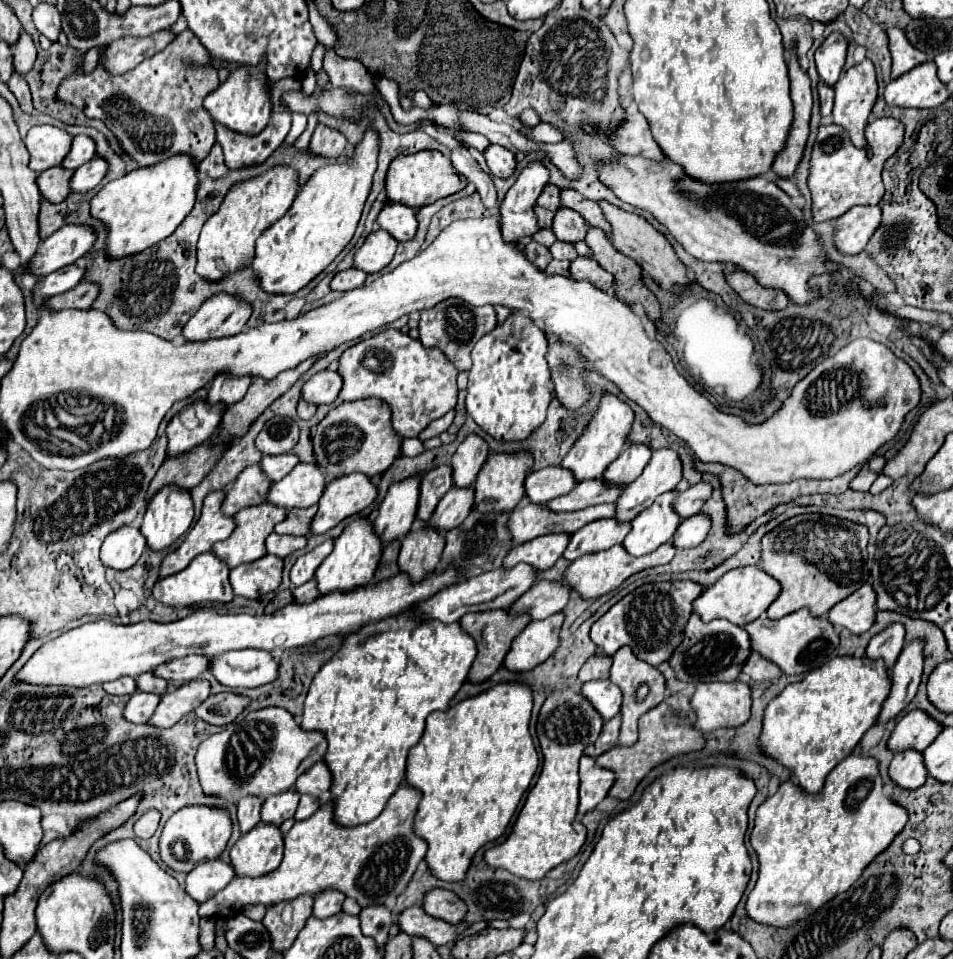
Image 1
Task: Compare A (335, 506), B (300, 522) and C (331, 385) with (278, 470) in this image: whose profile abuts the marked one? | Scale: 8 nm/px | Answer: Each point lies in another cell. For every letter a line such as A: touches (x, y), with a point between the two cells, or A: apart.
A: apart
B: apart
C: apart

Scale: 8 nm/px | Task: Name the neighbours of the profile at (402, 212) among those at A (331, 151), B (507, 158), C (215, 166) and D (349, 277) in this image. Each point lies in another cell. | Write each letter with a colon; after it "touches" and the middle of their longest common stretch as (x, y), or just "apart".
A: apart
B: apart
C: apart
D: apart

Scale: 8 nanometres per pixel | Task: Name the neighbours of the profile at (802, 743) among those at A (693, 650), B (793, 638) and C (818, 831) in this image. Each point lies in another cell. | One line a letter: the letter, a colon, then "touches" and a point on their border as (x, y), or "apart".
A: apart
B: touches (817, 667)
C: touches (825, 779)

